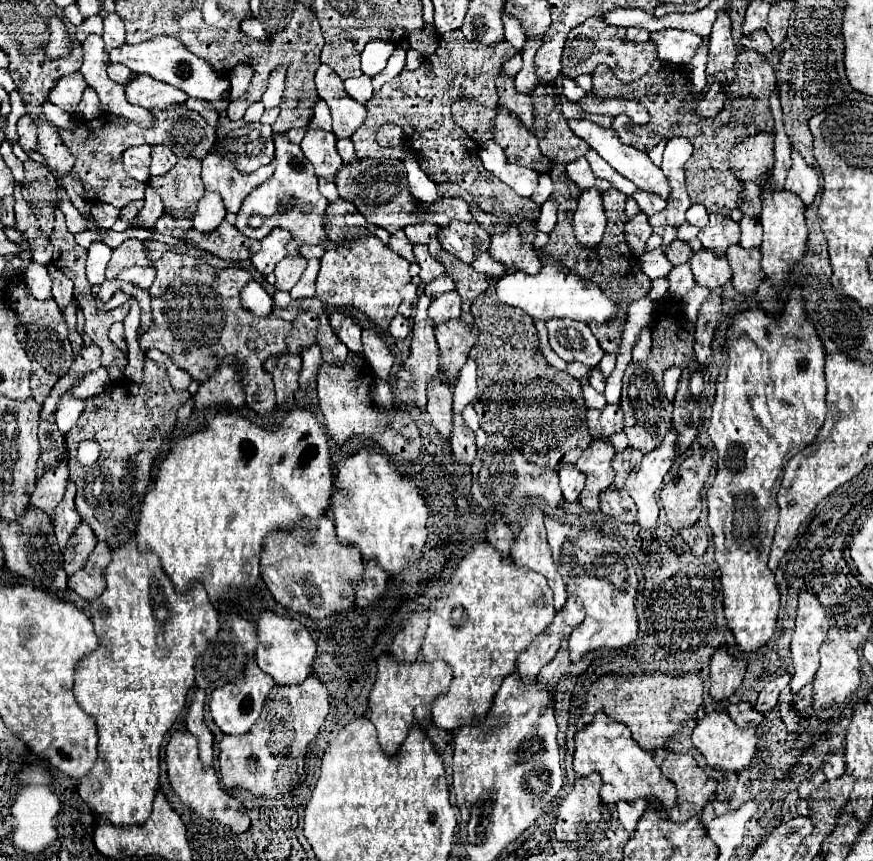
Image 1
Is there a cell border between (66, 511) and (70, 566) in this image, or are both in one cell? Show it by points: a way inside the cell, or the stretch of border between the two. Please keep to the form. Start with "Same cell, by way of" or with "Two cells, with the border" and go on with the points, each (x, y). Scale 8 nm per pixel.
Two cells, with the border (62, 552), (65, 552), (67, 543), (69, 542), (71, 535), (73, 535), (73, 533), (77, 530), (77, 527), (80, 524), (82, 524), (82, 522)

